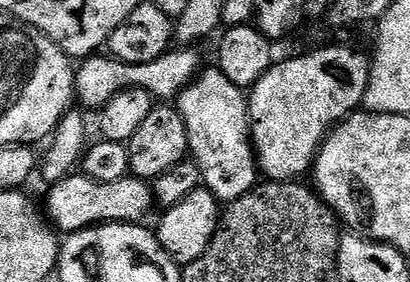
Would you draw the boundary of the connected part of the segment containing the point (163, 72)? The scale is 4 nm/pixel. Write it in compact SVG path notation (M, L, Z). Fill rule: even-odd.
M173 48L169 53L147 64L127 64L112 56L86 58L76 67L77 88L75 98L86 111L100 111L115 95L124 90L146 90L157 100L173 100L187 89L202 69L203 63L193 48Z

